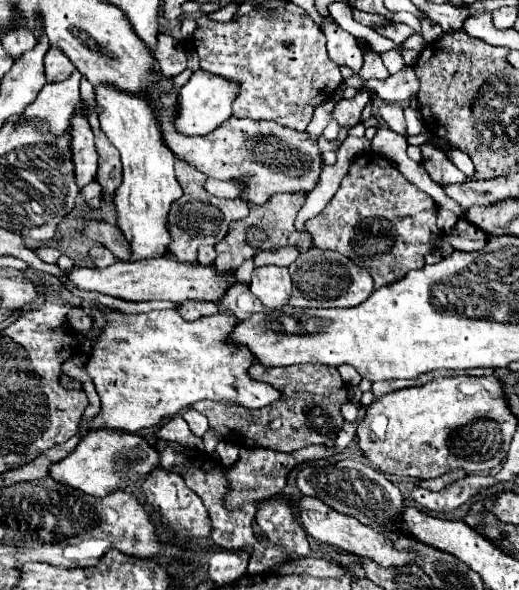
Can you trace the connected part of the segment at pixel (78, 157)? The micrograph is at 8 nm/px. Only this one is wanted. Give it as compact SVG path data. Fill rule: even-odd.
M84 77L82 79L82 101L84 107L78 115L72 117L72 129L70 129L70 153L72 153L72 163L74 163L74 177L76 185L84 187L94 181L96 167L98 167L98 155L94 149L94 135L90 131L88 115L96 107L94 99L94 85Z

